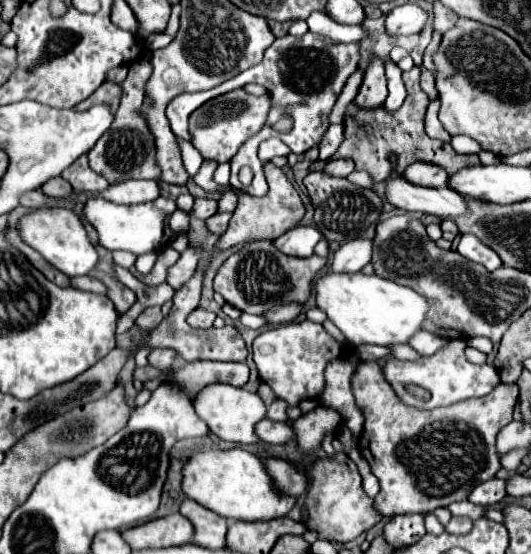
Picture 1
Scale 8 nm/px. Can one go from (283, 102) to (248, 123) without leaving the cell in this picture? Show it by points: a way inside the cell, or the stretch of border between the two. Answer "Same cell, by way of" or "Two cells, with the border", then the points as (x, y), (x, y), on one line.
Two cells, with the border (231, 163), (232, 158), (236, 156), (240, 148), (266, 126), (273, 106), (272, 95), (267, 93)

